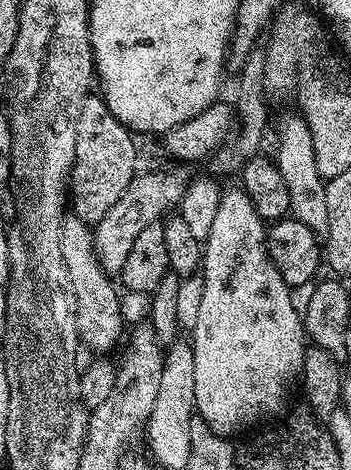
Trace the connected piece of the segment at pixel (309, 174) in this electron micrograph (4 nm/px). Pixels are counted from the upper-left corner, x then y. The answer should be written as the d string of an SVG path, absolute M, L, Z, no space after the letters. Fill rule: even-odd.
M298 111L287 113L279 121L279 142L275 145L273 160L289 187L290 216L305 223L317 235L326 234L329 227L329 211L325 204L325 178L317 171L317 159L313 151L313 135Z

